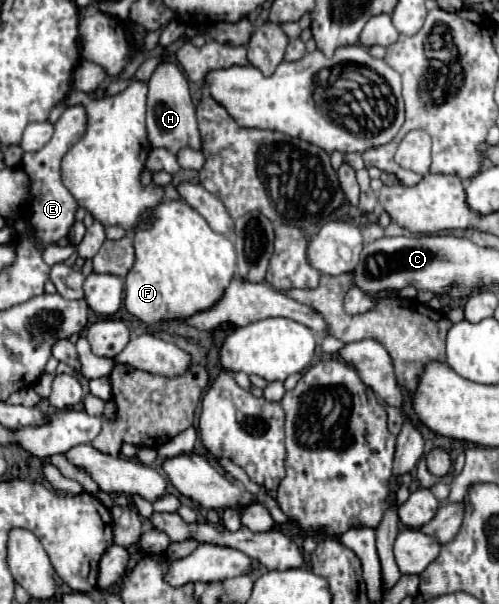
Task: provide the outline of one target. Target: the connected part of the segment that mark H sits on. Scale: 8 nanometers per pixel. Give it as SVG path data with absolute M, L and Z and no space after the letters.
M161 61L149 79L149 95L147 95L147 133L153 147L169 149L177 153L183 147L201 149L201 137L195 119L195 107L189 95L189 83L183 71L169 61Z

